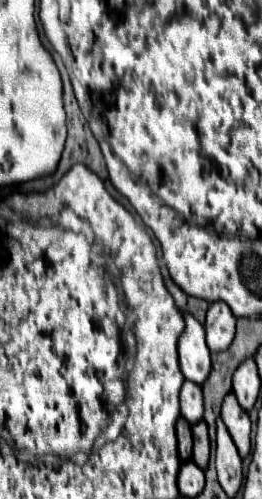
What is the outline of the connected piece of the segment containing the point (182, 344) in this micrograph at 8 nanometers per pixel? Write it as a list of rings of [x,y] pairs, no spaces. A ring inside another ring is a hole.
[[[183,312],[183,318],[185,318],[185,330],[181,332],[177,342],[179,368],[185,380],[203,384],[211,368],[211,354],[205,344],[205,328],[189,312]]]

